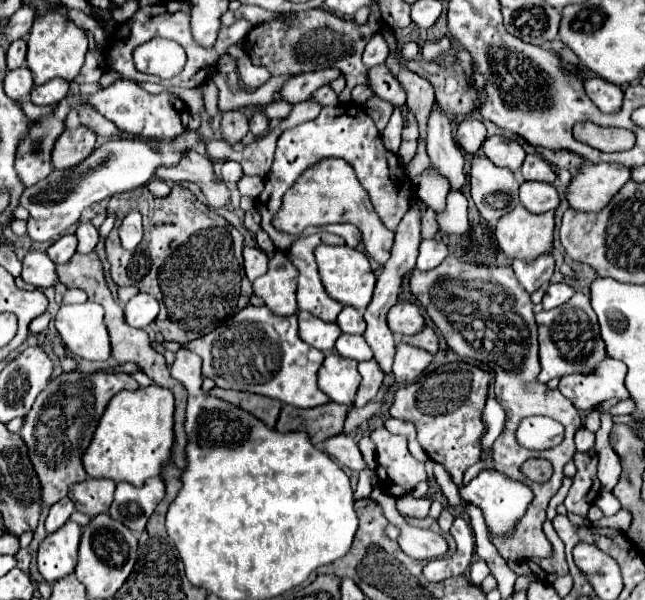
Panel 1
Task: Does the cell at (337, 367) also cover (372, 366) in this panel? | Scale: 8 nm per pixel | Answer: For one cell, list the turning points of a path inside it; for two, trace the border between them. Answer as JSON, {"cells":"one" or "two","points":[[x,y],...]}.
{"cells":"two","points":[[353,406],[356,399],[358,388],[360,387],[362,381],[362,375],[358,370],[359,363]]}

